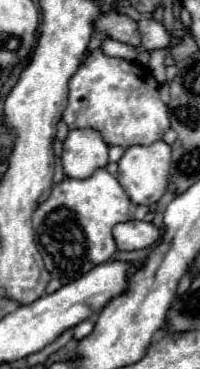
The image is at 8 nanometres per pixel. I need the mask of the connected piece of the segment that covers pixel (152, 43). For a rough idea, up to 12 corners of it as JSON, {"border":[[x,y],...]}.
{"border":[[142,19],[142,49],[166,49],[172,41],[162,21]]}

